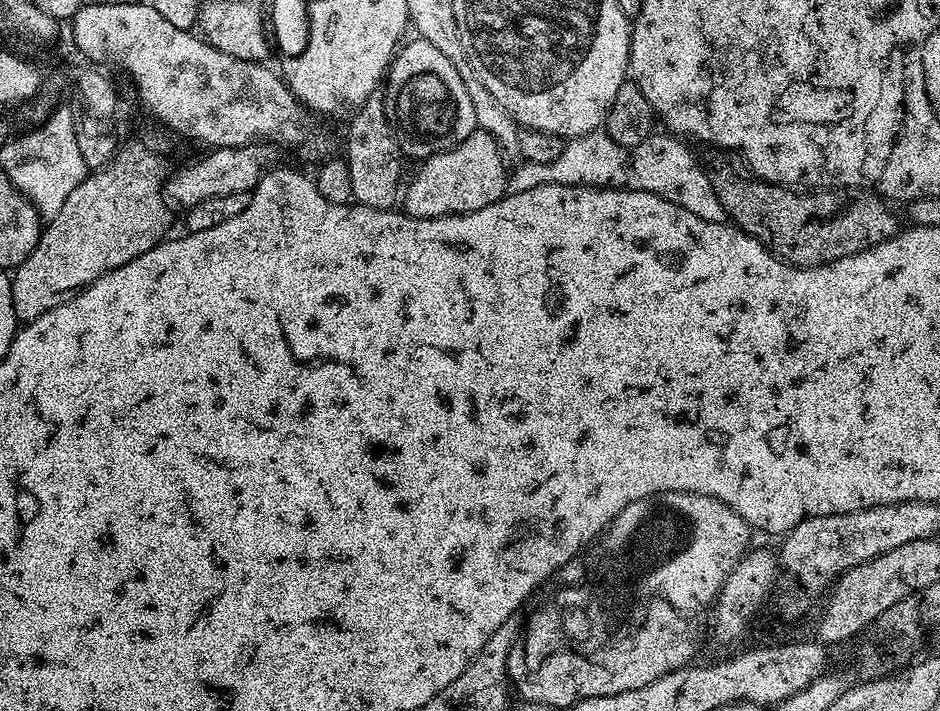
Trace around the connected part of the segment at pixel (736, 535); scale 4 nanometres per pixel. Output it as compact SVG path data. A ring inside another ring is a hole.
M674 492L674 503L680 504L684 512L692 512L696 520L696 544L692 549L684 552L682 562L670 574L666 574L666 594L670 606L683 614L691 614L699 608L711 605L720 595L724 587L724 579L728 577L733 566L749 551L748 535L750 529L730 506L718 502L718 498L710 498L706 494L693 492Z

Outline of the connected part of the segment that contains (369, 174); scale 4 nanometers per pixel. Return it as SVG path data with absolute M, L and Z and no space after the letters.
M374 94L363 106L351 113L348 122L348 153L346 153L346 159L348 161L348 169L350 170L350 186L352 187L353 201L367 208L391 209L395 205L392 204L395 200L397 203L398 193L402 188L402 180L400 184L400 160L402 161L402 153L397 133L394 131L392 121L389 120L384 109L383 99L379 95Z

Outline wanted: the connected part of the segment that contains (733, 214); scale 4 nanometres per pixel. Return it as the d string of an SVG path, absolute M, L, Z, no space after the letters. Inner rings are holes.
M720 154L710 164L710 175L714 194L722 202L724 215L746 234L762 242L780 259L796 268L816 268L820 264L829 264L838 258L846 258L888 240L896 235L898 225L896 216L891 212L889 201L867 188L829 188L827 190L797 190L792 186L771 184L752 175L747 164L728 154Z

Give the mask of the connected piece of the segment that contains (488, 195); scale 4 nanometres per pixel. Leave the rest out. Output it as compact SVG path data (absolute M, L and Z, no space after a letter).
M472 132L470 138L458 146L448 152L435 152L417 167L421 168L417 170L416 177L409 184L407 181L403 189L402 211L421 220L482 210L482 206L498 202L508 192L510 168L504 165L504 160L505 152L489 132Z

